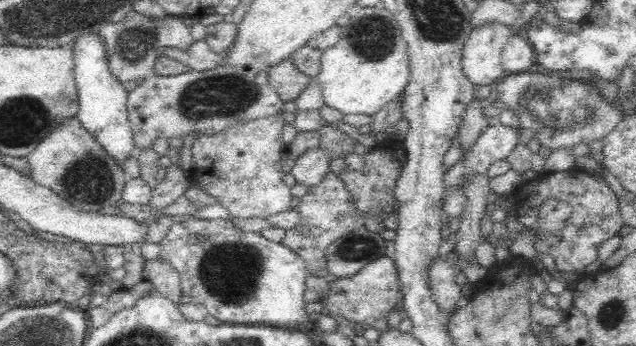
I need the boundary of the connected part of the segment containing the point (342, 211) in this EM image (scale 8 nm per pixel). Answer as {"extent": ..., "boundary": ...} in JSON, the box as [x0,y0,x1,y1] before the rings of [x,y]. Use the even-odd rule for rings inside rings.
{"extent":[281,173,364,278],"boundary":[[[326,173],[317,185],[311,186],[306,195],[300,198],[296,210],[300,220],[294,228],[286,231],[281,243],[302,257],[309,275],[324,278],[327,275],[328,247],[338,238],[362,228],[364,216],[358,213],[358,205],[354,205],[354,194],[349,192],[349,188],[334,173]]]}

